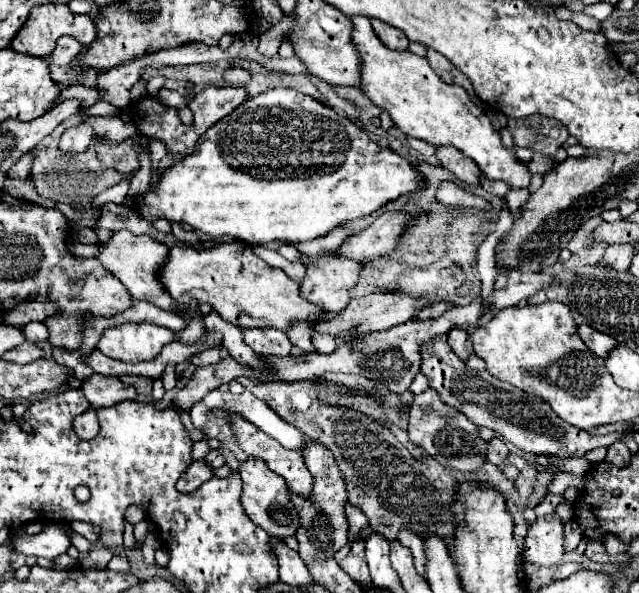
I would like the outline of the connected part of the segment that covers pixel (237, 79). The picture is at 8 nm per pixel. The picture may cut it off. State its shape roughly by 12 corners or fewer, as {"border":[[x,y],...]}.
{"border":[[228,68],[224,80],[230,86],[246,86],[250,72],[242,68]]}

